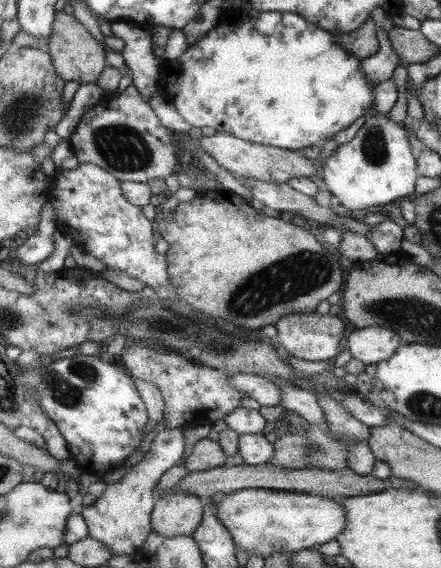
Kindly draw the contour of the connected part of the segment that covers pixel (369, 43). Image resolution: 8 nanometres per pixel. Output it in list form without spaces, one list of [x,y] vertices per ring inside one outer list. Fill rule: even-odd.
[[[370,16],[356,29],[347,33],[338,33],[338,44],[359,59],[372,56],[378,52],[375,25]]]

